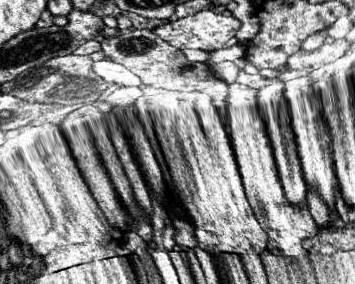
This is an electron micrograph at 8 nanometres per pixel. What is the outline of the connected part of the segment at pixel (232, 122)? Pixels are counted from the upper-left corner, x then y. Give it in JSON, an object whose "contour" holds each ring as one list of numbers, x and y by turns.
{"contour":[[235,82,229,86,229,98,227,98,227,102,229,102,229,130,231,130,233,150,237,156,245,194,247,194,247,200,253,208,253,212,255,212,255,218,259,220,261,228,269,234,267,250,271,254,279,254,279,256,287,256,287,258,307,256,307,250,303,248,303,240,309,236,315,236,319,232,319,226,313,222,307,206,305,208,291,206,283,196,283,188,281,188,281,182,277,178,275,160,271,154,269,138,265,134,263,118,261,118,259,108,257,108,255,94,257,94,257,90]]}

